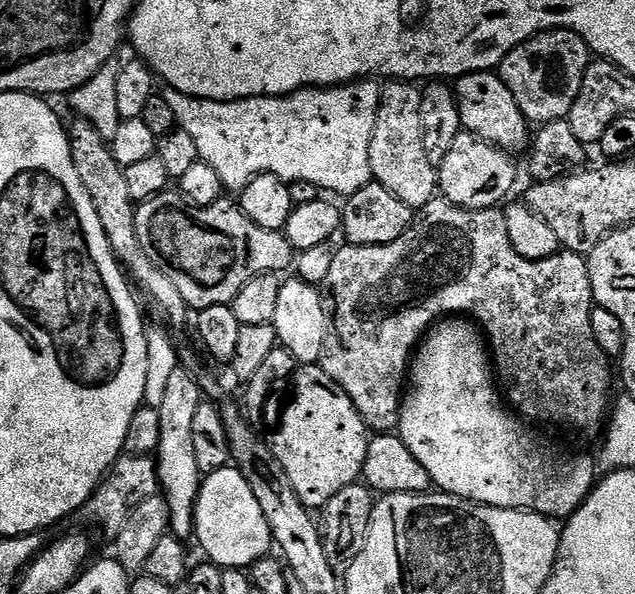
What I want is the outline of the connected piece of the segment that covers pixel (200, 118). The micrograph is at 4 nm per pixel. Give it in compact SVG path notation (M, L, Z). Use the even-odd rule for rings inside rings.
M359 78L349 84L340 84L332 88L304 88L301 92L292 92L288 96L250 96L247 100L201 100L195 96L177 92L172 87L167 87L164 95L168 106L172 109L172 114L176 114L177 127L182 128L184 134L189 134L196 141L198 159L208 162L208 166L212 166L212 170L216 170L216 175L220 177L223 189L230 191L231 188L234 194L241 193L242 189L248 186L248 182L252 182L252 178L260 174L276 174L281 180L287 182L295 180L310 182L323 193L339 196L338 198L356 194L356 190L371 183L368 146L372 146L372 130L376 130L376 114L382 97L382 84L377 79Z

